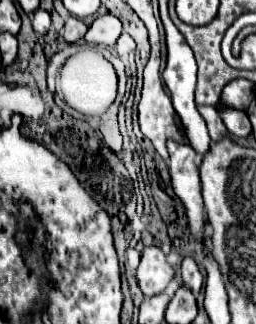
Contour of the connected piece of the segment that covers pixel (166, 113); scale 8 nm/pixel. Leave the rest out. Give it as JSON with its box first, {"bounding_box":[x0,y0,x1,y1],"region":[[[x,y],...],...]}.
{"bounding_box":[139,24,187,159],"region":[[[151,24],[149,28],[149,42],[151,42],[151,58],[145,66],[145,72],[143,72],[143,90],[141,90],[141,100],[139,100],[139,126],[141,126],[141,132],[145,138],[149,138],[151,142],[154,140],[154,145],[159,145],[159,148],[155,148],[159,155],[164,159],[167,159],[167,147],[166,142],[168,139],[172,139],[178,143],[187,142],[185,138],[185,132],[183,132],[183,124],[177,116],[171,102],[170,95],[165,90],[165,84],[161,80],[161,72],[159,72],[159,66],[161,66],[161,58],[159,58],[159,32],[157,32],[157,26]]]}

